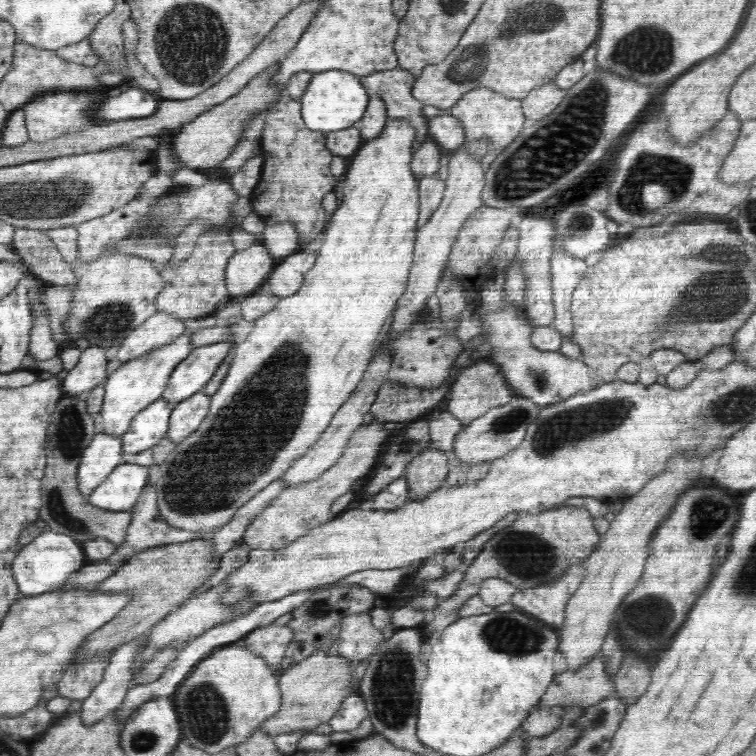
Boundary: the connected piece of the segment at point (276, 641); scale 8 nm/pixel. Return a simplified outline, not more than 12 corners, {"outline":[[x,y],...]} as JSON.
{"outline":[[270,624],[243,636],[243,646],[279,666],[292,629]]}

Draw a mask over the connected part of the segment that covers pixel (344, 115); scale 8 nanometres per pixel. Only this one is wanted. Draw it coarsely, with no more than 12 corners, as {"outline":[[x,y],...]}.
{"outline":[[342,70],[313,74],[299,98],[309,130],[330,133],[363,117],[369,94]]}

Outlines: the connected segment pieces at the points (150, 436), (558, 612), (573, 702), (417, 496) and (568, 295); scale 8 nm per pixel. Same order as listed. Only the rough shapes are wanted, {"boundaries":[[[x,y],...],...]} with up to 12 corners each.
{"boundaries":[[[160,397],[120,436],[126,459],[167,436],[177,403]],[[584,562],[550,584],[517,589],[510,604],[558,629]],[[602,654],[555,674],[541,708],[587,707],[612,695]],[[431,442],[410,461],[408,498],[423,501],[450,472],[448,458]],[[562,247],[551,258],[552,326],[568,338],[571,302],[587,271]]]}

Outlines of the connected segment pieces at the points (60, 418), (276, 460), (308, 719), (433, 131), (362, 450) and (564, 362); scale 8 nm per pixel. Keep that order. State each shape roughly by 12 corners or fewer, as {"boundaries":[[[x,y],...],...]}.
{"boundaries":[[[64,395],[48,423],[40,518],[78,545],[126,540],[131,511],[96,507],[78,465],[96,419]],[[416,132],[349,161],[314,266],[148,467],[212,531],[316,444],[407,288]],[[318,649],[282,670],[275,737],[329,722],[352,690],[348,659]],[[454,115],[427,119],[428,137],[449,153],[464,146]],[[385,422],[359,426],[312,482],[285,489],[238,542],[282,550],[334,518],[374,470]],[[512,308],[482,318],[509,388],[545,407],[601,383],[580,358],[534,347]]]}

